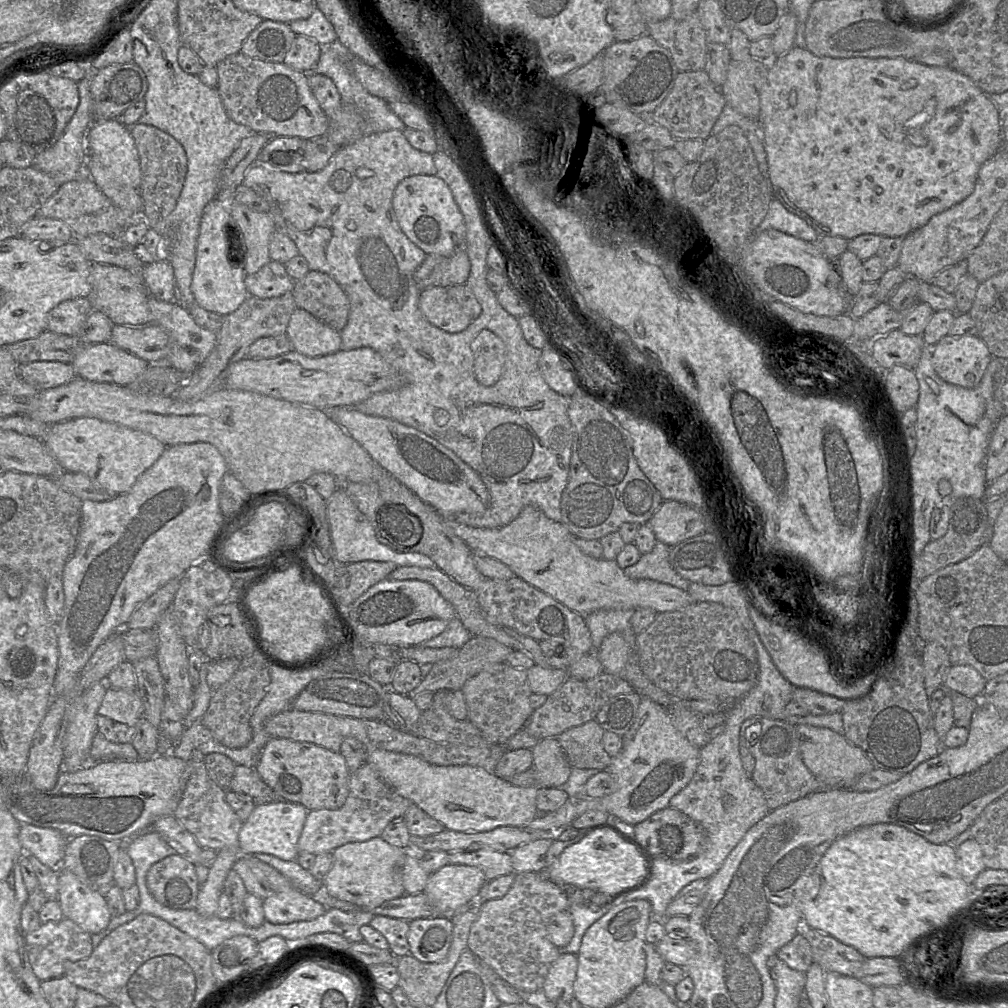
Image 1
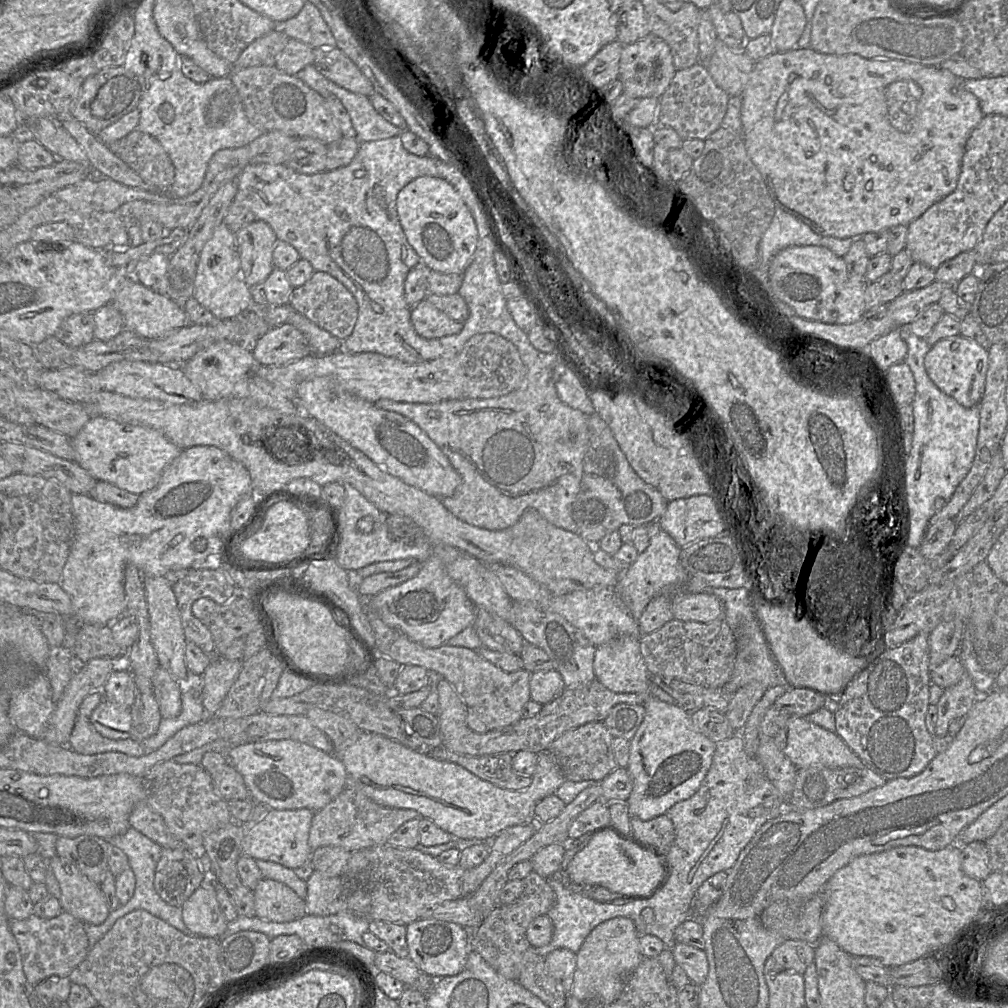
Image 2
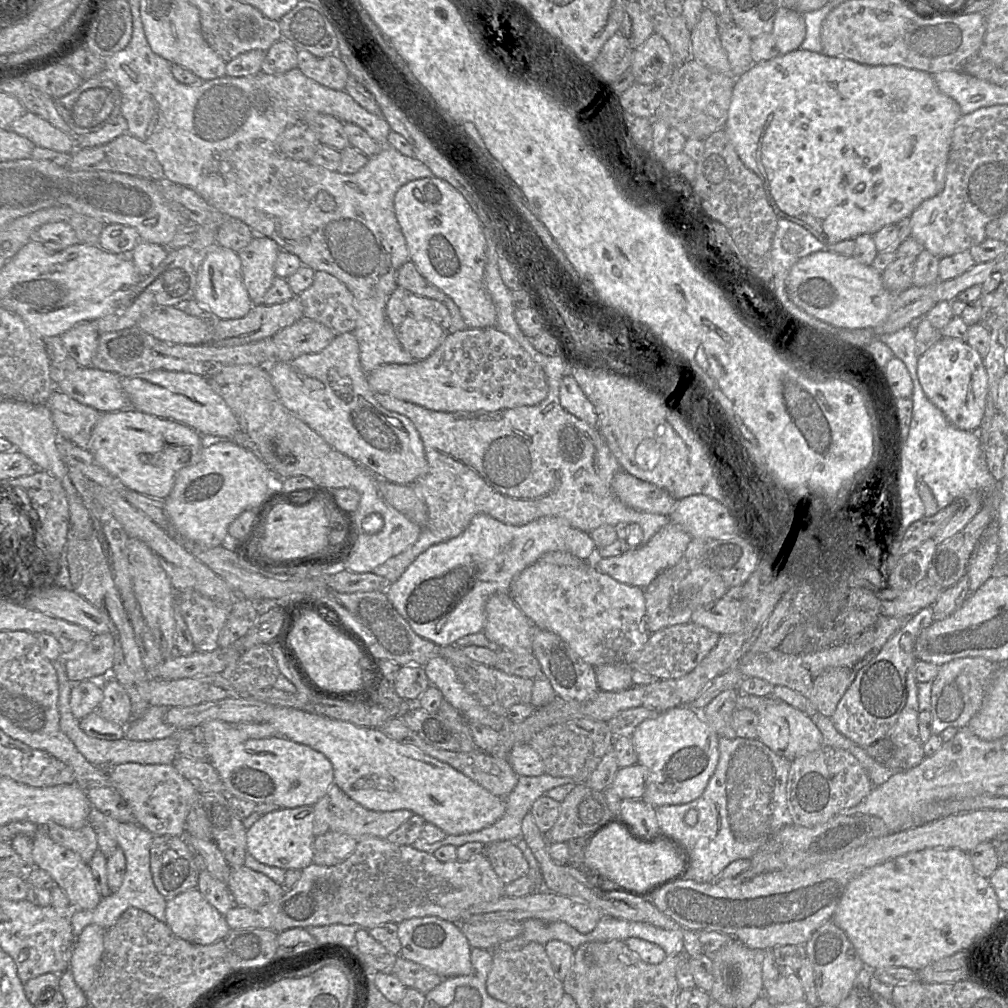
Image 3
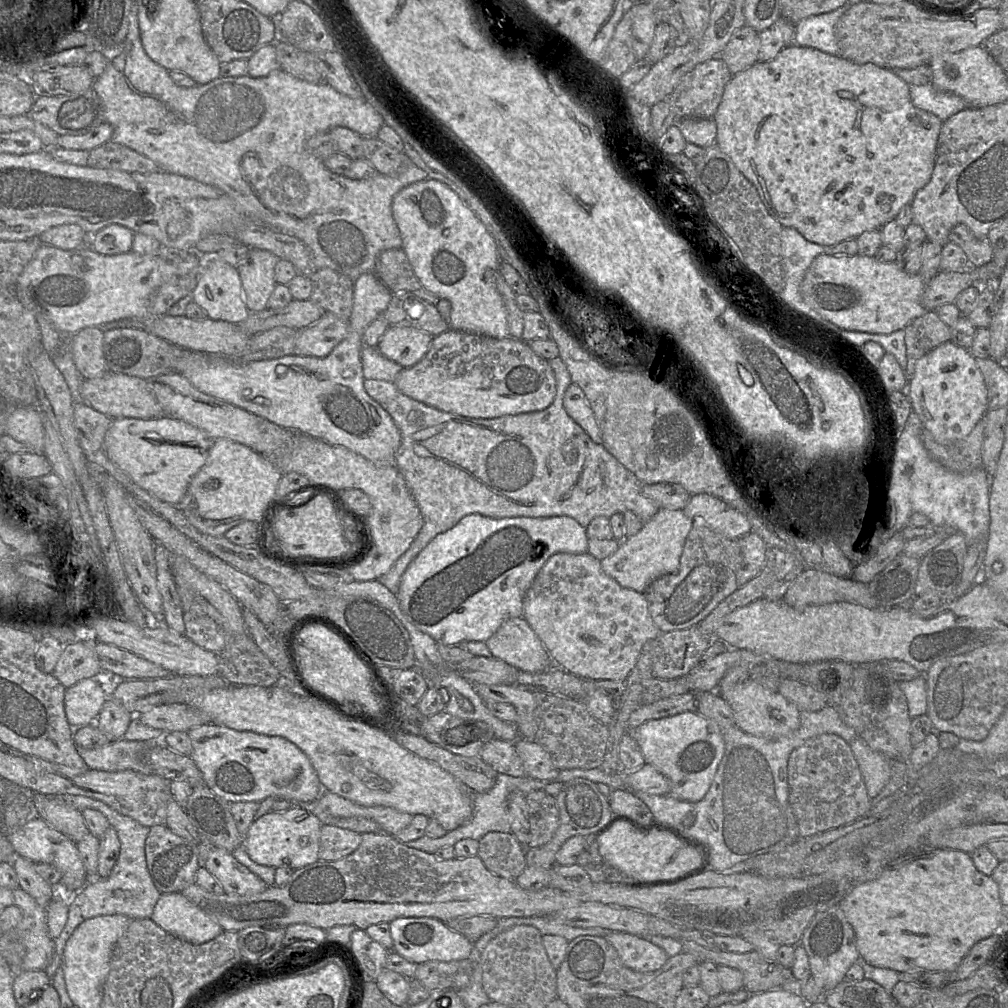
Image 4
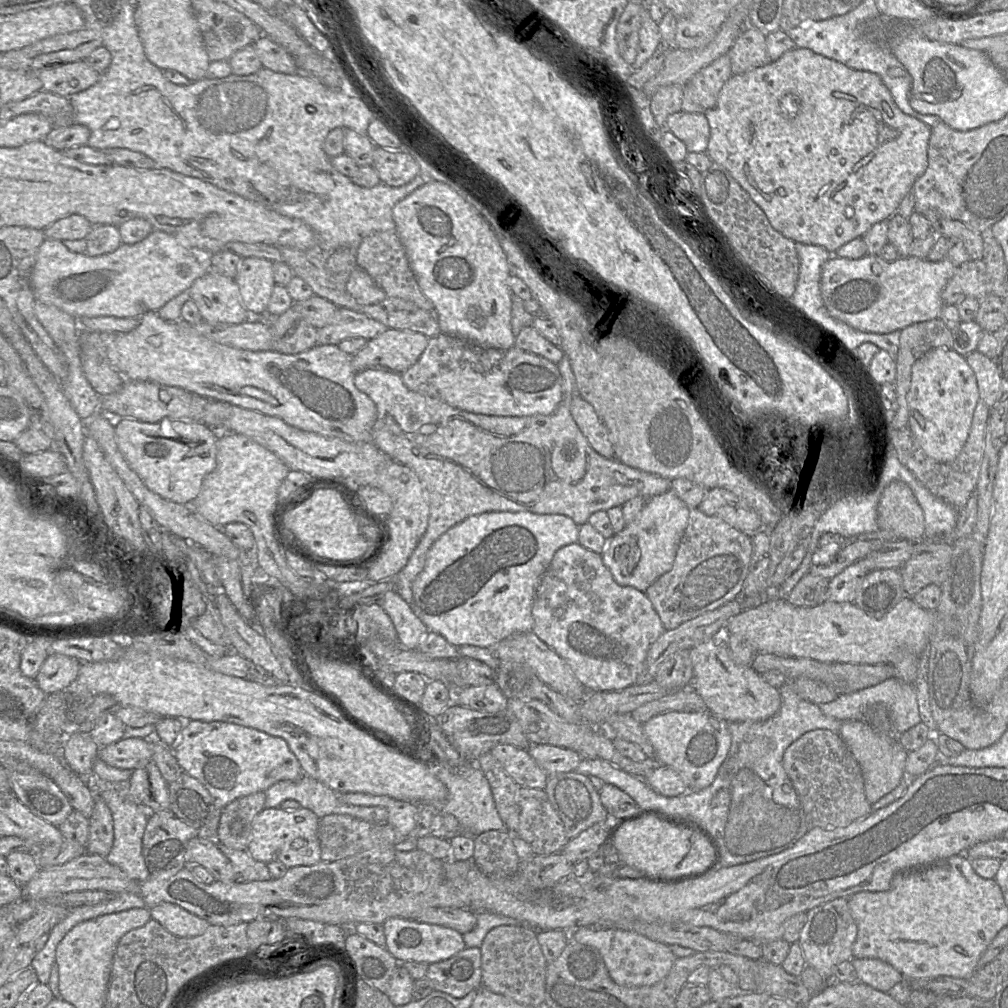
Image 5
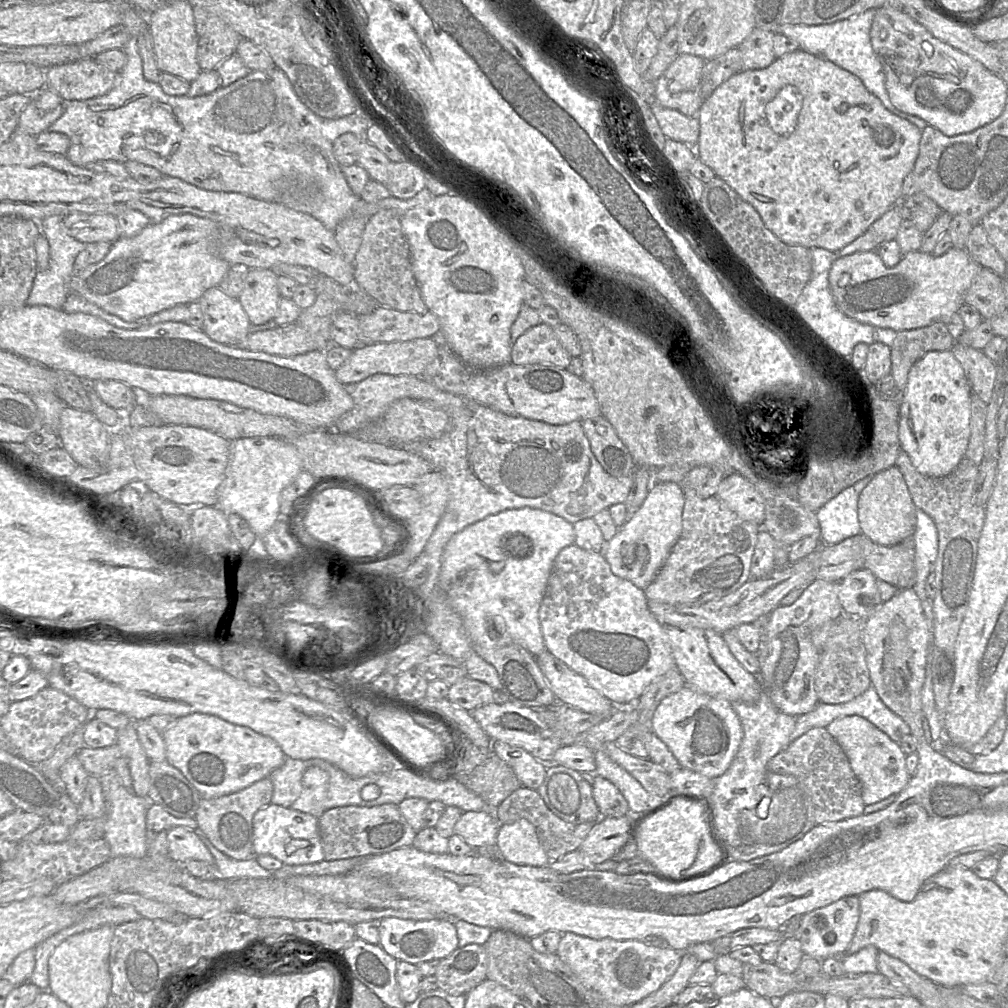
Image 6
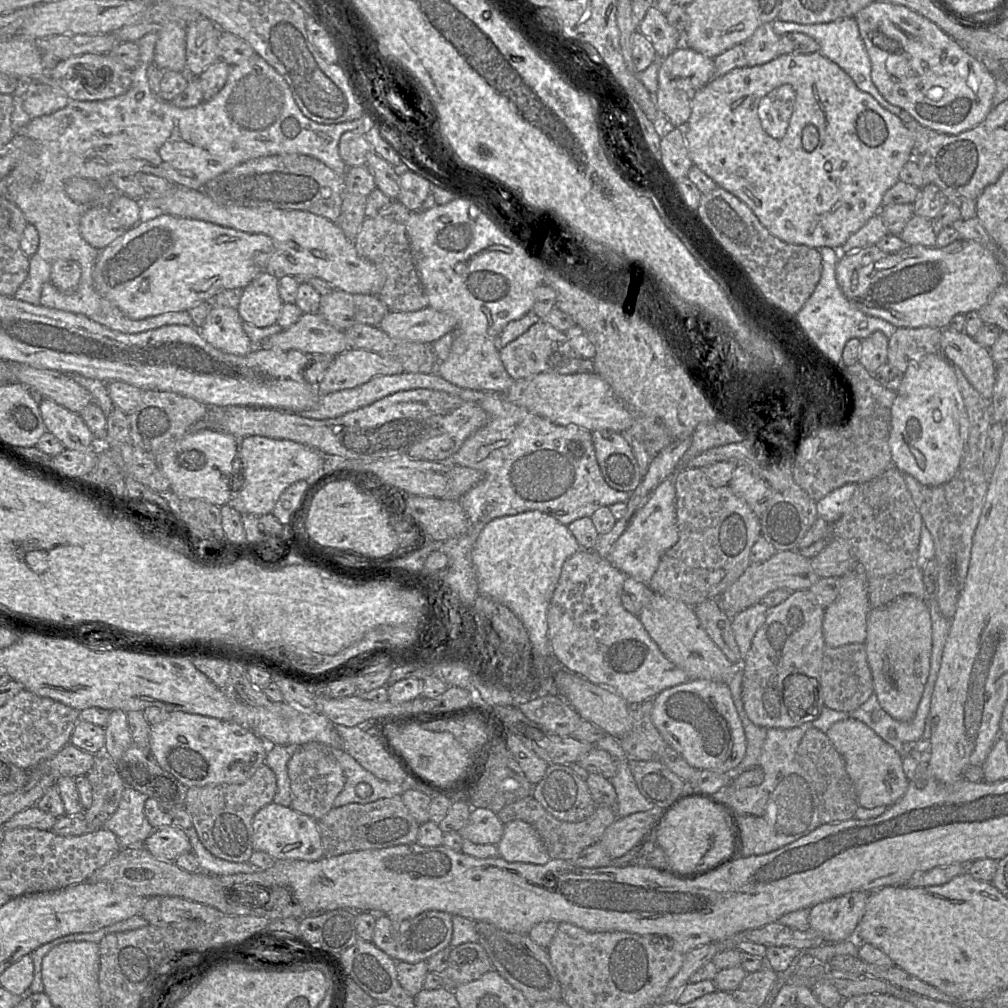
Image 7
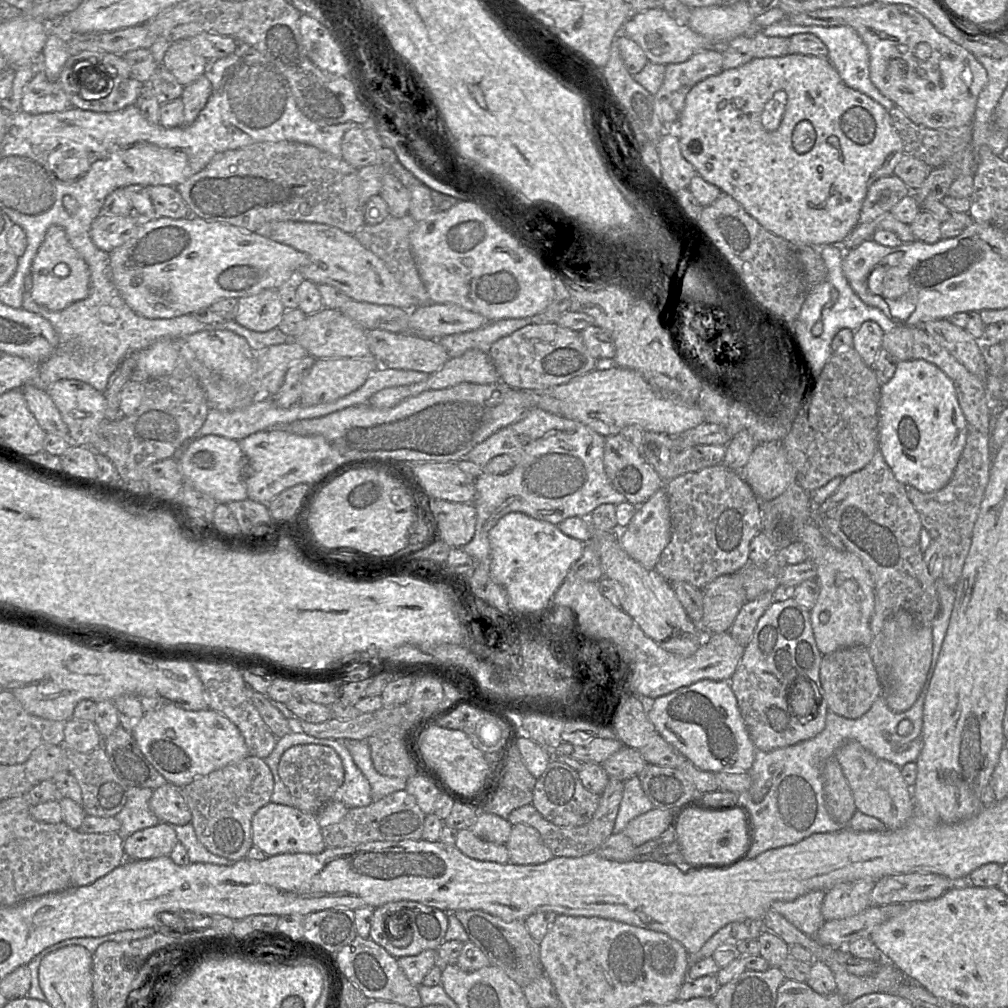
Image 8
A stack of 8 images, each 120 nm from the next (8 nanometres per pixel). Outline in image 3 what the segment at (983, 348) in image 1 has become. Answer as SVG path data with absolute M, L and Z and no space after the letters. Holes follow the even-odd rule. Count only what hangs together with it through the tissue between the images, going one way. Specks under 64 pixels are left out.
M942 337L918 358L917 376L926 397L942 411L952 425L964 431L978 431L986 408L988 376L983 358L977 350L959 339Z

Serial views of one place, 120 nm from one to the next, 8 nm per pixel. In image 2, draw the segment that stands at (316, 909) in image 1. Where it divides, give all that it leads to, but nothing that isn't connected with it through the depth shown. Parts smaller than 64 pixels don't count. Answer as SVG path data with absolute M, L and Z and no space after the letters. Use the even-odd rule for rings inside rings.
M263 878L252 892L257 918L282 923L306 915L305 901L281 882Z

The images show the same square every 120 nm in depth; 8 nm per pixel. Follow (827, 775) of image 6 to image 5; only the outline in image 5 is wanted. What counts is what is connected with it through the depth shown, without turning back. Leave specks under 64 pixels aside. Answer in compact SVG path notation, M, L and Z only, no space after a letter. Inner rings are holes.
M825 729L806 732L786 749L783 767L798 794L809 829L844 827L872 812L872 804L865 796L861 768L839 734Z

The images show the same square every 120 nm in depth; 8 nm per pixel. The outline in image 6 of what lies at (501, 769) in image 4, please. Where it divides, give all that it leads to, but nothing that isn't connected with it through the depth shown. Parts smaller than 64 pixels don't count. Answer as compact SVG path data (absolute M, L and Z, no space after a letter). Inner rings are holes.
M493 741L492 751L512 768L521 787L537 790L541 786L547 771L542 761L533 757L523 748L503 741Z

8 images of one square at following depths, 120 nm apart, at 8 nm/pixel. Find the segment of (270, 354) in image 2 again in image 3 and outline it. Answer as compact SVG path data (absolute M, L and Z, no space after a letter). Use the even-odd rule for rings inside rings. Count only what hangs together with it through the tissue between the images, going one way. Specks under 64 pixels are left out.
M303 316L271 338L277 349L276 360L288 362L302 355L322 351L334 337L335 334L329 328Z

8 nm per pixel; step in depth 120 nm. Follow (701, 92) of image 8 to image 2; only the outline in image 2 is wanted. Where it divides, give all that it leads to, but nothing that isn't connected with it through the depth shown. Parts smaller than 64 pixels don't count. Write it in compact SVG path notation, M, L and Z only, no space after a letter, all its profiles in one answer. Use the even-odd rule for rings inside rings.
M796 46L786 52L775 51L773 54L755 62L749 81L741 95L741 123L743 130L743 141L747 154L753 164L756 166L757 170L760 172L775 207L780 208L797 219L800 219L819 236L856 239L861 238L866 233L886 230L898 225L908 226L910 222L921 216L934 203L940 201L942 198L952 193L957 187L966 142L972 131L978 126L984 117L978 98L965 88L964 83L965 79L955 76L946 69L909 63L902 60L865 59L855 54L831 55L817 52L812 48L798 48Z

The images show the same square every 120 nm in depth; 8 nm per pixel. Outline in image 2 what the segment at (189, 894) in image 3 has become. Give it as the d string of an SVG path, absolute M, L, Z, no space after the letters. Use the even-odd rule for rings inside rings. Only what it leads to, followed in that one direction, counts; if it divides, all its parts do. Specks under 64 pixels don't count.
M210 875L181 906L182 919L192 935L217 938L228 921L216 898L216 881Z

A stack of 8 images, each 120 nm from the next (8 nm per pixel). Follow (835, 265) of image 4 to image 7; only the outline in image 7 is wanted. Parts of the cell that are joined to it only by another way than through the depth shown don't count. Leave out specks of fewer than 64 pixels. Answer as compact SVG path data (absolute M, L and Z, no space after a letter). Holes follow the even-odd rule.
M958 238L947 246L905 245L896 253L885 253L876 245L840 254L836 280L844 296L866 315L881 318L896 328L945 329L957 314L979 311L1004 283L1004 274L994 255L980 243Z

